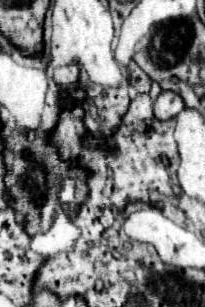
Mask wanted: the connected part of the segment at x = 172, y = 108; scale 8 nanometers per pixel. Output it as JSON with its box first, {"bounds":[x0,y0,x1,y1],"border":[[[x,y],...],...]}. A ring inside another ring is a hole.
{"bounds":[153,92,185,120],"border":[[[161,92],[159,98],[153,102],[153,112],[157,120],[171,120],[185,108],[183,100],[175,92]]]}

